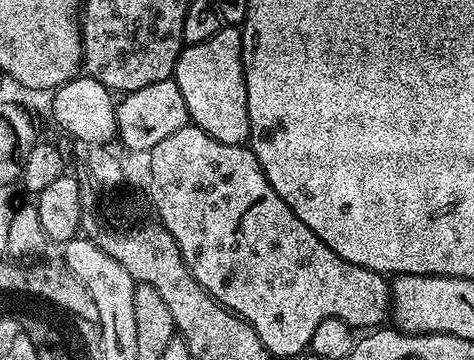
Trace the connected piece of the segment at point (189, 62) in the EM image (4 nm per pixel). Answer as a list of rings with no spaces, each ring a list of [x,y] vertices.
[[[220,26],[213,37],[200,43],[189,43],[179,54],[173,76],[185,105],[190,122],[209,137],[225,145],[243,145],[250,140],[251,122],[243,72],[243,32],[238,26]]]

